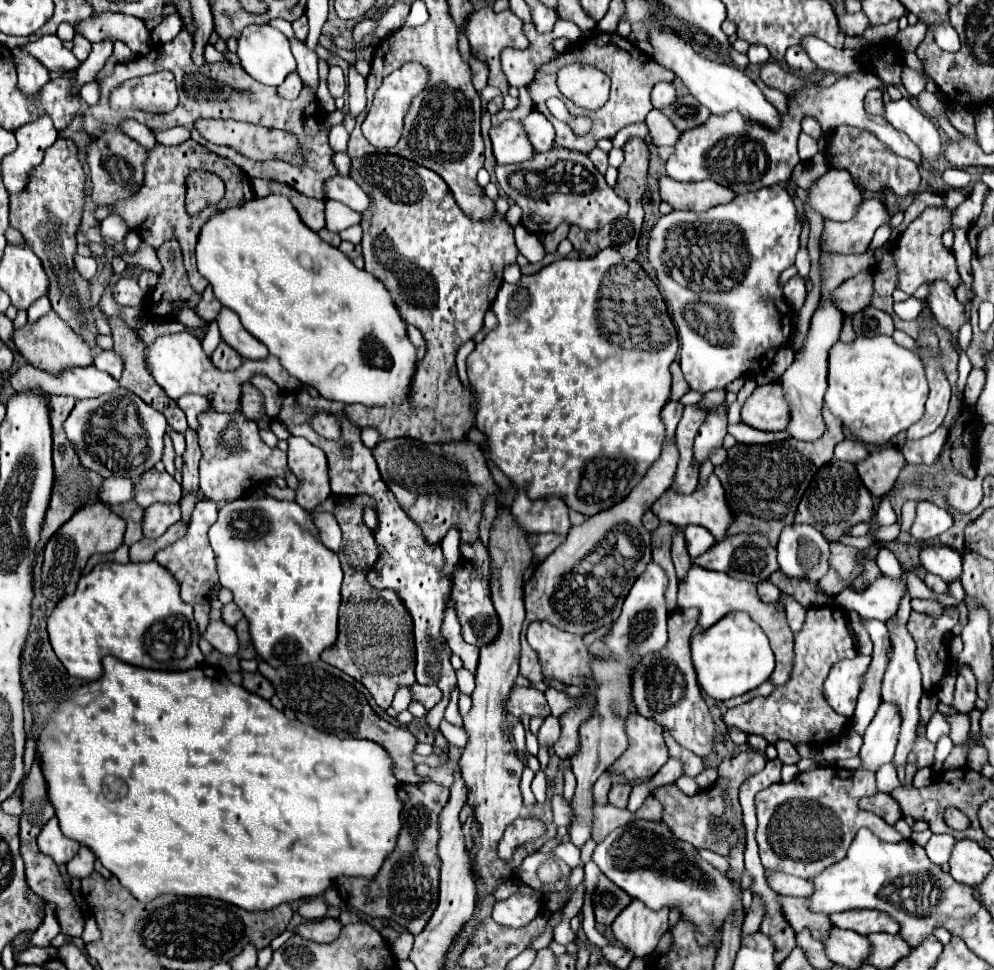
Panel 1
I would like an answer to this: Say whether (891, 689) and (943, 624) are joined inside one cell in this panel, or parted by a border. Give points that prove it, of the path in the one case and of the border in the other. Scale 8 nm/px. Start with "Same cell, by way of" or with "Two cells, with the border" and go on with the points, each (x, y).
Two cells, with the border (906, 626), (908, 633), (910, 633), (912, 639), (915, 641), (916, 644), (915, 656), (921, 671), (922, 687), (924, 688), (925, 694)

